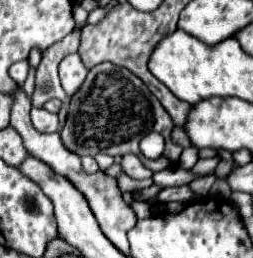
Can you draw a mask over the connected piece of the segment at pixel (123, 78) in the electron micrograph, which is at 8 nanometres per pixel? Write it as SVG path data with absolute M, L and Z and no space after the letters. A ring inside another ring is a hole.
M107 61L89 69L87 79L71 97L67 121L61 129L61 141L69 151L77 153L79 157L97 153L117 157L133 153L151 171L161 171L175 169L179 165L179 155L183 151L181 147L173 145L171 129L173 129L171 117L167 117L167 111L163 109L163 105L159 105L159 99L147 89L147 85L139 77L135 77L135 73L129 73L127 67L119 67ZM153 131L161 133L165 139L165 151L159 159L147 159L139 149L139 141Z

